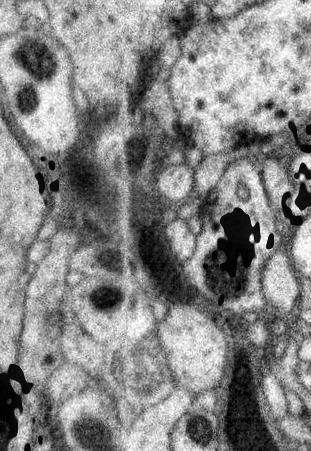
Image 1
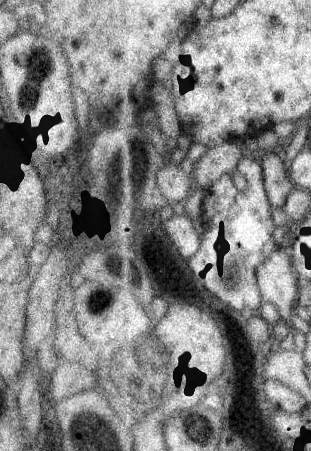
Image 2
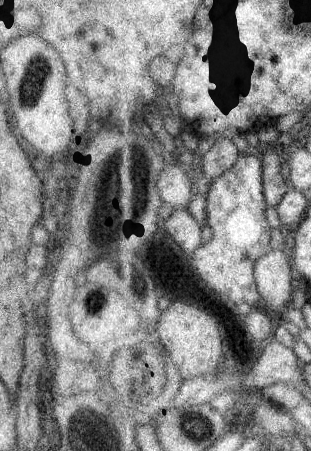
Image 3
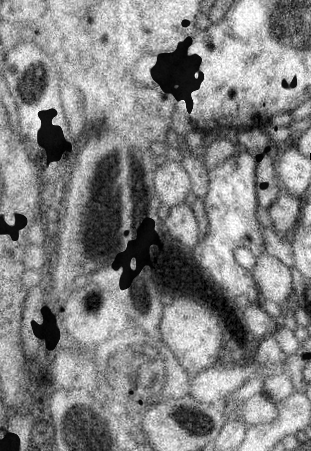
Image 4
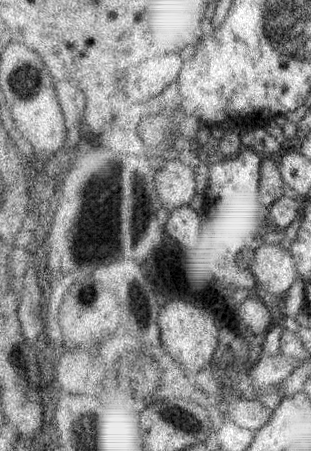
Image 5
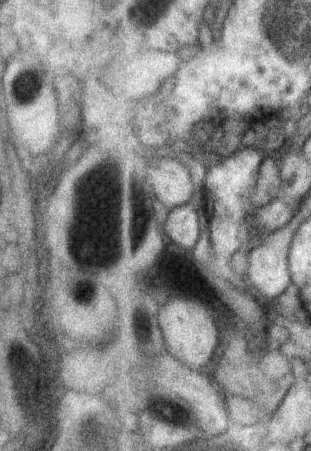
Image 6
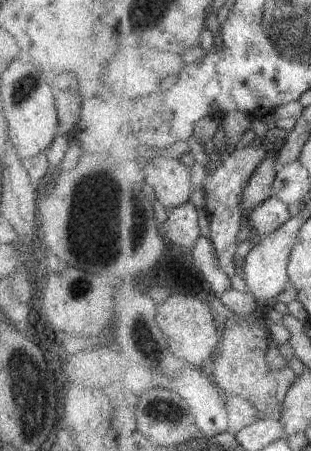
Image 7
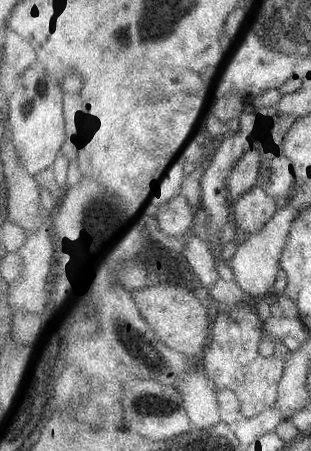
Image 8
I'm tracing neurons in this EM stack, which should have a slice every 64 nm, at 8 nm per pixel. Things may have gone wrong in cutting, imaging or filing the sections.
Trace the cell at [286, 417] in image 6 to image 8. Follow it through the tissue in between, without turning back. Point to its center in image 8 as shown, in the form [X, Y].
[294, 395]

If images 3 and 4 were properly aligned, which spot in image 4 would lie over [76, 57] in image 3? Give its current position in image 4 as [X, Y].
[73, 58]

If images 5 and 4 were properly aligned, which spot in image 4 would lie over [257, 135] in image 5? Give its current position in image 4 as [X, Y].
[254, 135]

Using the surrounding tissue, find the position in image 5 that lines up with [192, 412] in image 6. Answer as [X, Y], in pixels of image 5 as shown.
[191, 414]

